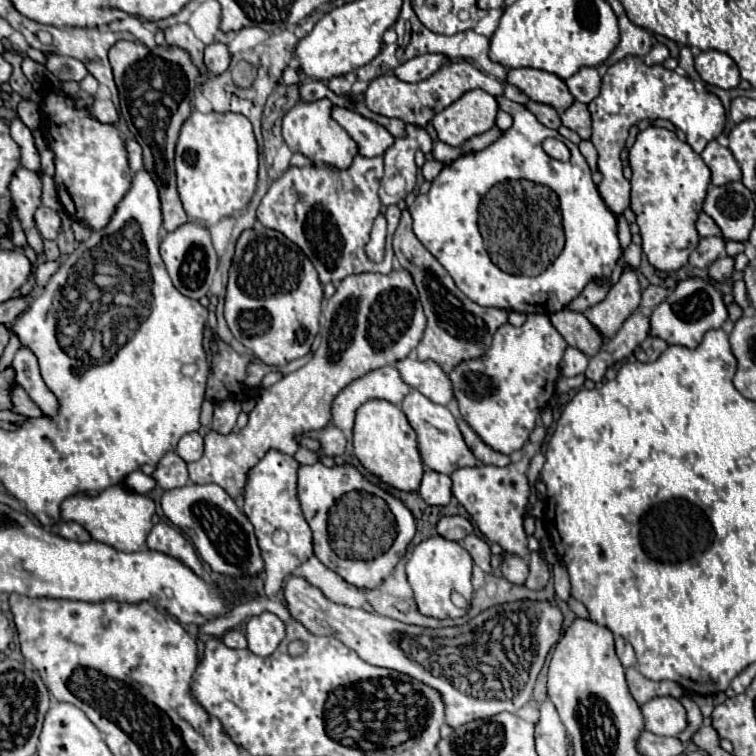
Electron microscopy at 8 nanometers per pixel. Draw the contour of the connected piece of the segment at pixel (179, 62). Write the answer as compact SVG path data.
M118 40L110 52L108 52L114 80L120 92L120 108L124 114L124 120L128 122L128 128L136 142L144 150L144 168L154 176L154 182L160 192L162 202L162 218L164 218L164 230L172 232L184 222L188 222L188 216L182 208L178 190L176 190L176 176L174 176L174 146L178 140L180 126L190 116L192 108L190 102L194 100L194 94L200 90L198 78L200 70L194 66L190 56L186 52L178 50L178 56L174 58L162 58L154 54L148 46L140 42L128 42Z

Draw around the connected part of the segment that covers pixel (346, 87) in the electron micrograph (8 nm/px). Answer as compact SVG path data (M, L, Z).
M350 72L350 74L344 74L344 76L330 78L330 80L328 80L328 88L330 88L336 96L348 96L354 82L356 82L356 74Z

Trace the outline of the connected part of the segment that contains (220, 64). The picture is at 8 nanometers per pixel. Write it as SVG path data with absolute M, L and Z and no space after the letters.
M212 42L210 46L206 46L206 50L204 50L204 62L206 62L206 68L210 72L214 72L214 74L224 72L230 66L228 46L222 44L222 42Z

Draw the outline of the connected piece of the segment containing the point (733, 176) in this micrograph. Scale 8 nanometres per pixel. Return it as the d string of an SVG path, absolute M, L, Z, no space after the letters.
M712 140L700 156L712 172L712 184L714 186L722 186L722 184L728 184L728 182L742 178L742 170L738 166L736 158L732 156L732 152L728 148L720 146L716 140Z

